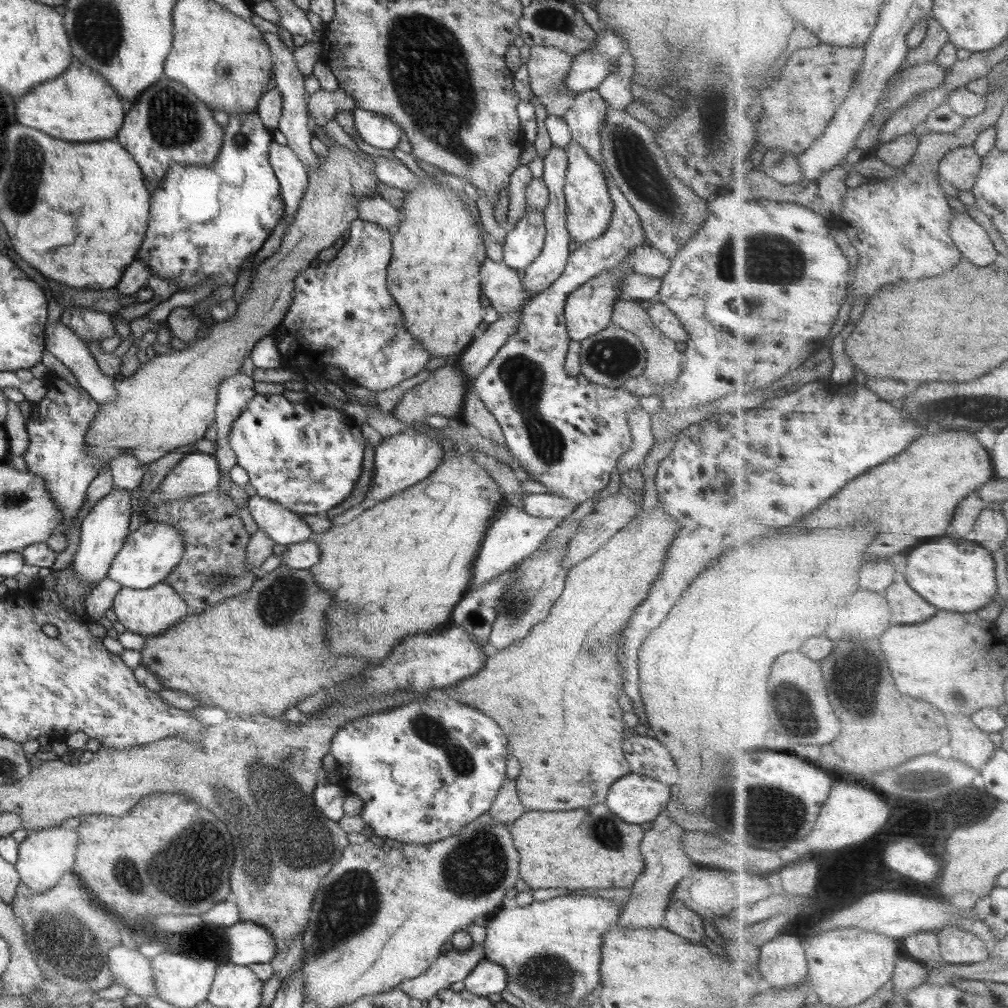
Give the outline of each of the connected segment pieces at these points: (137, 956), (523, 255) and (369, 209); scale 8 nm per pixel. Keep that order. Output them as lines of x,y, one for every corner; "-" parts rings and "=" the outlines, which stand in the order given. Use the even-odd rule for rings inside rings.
124,944
114,946
108,950
109,972
112,983
124,985
128,992
141,997
155,996
158,998
154,986
154,970
152,960
140,951
128,949
=
528,207
528,211
507,233
503,245
503,261
513,270
524,271
545,245
546,227
543,211
=
380,195
368,196
368,198
358,200
356,207
358,207
356,210
358,211
358,219
379,224
391,233
396,232
396,228
404,220
404,215
401,214
400,209
392,206
390,201

